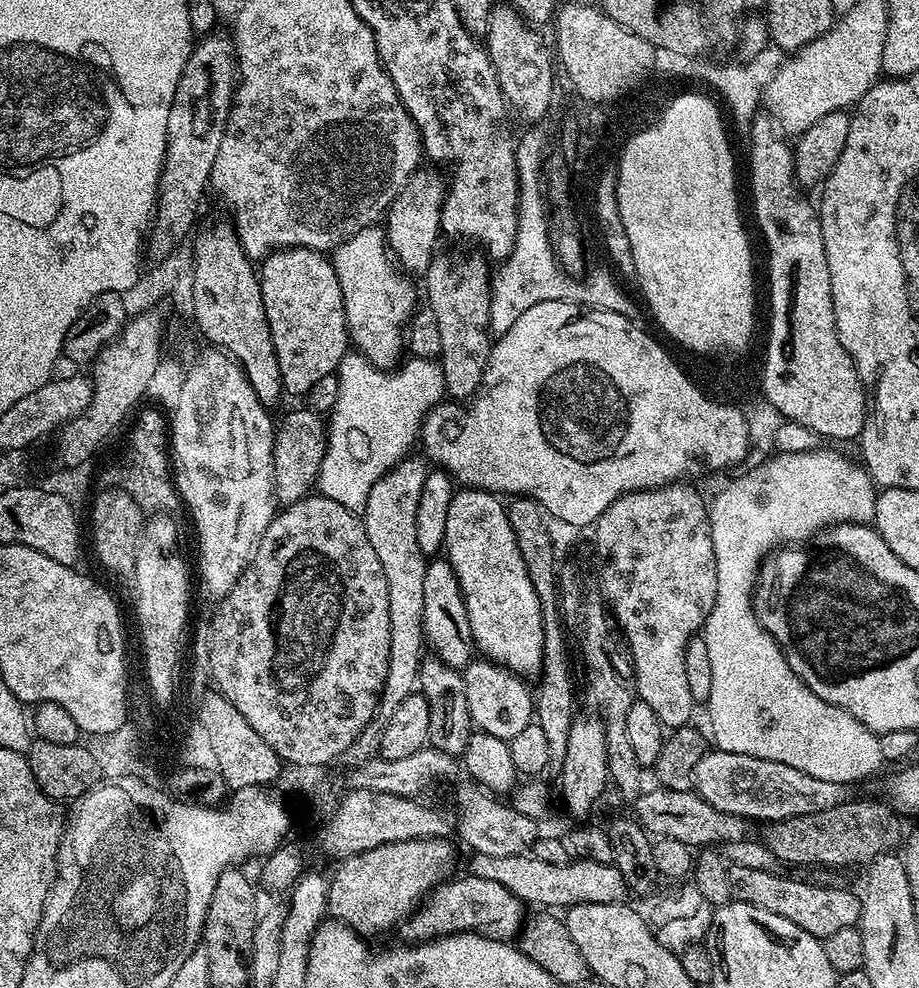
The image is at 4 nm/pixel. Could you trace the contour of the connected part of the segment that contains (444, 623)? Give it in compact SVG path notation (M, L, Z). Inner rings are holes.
M438 559L440 560L434 564L429 563L424 569L424 639L430 652L432 648L431 655L435 659L440 660L447 668L463 670L474 659L474 648L465 632L468 611L460 593L456 571L447 559Z

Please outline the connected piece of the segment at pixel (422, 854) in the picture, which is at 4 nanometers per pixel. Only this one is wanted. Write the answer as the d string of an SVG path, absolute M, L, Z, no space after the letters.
M433 838L423 840L410 840L410 841L395 841L393 844L382 844L376 848L366 847L363 851L357 852L356 855L349 857L339 865L340 869L337 870L336 874L330 878L330 885L328 889L328 912L339 923L347 924L348 927L353 928L359 936L365 938L373 938L379 932L388 932L392 927L403 925L404 921L407 920L413 912L416 911L418 905L431 893L432 889L437 887L445 879L444 871L452 864L452 848L446 844L445 839Z

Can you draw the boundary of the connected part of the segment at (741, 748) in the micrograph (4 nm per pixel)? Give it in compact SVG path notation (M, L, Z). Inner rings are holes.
M820 451L775 454L765 464L730 481L710 500L708 521L712 527L718 590L712 615L702 629L706 654L710 654L712 675L706 711L712 723L715 747L719 751L785 763L814 778L852 786L856 784L855 780L866 779L885 763L880 749L880 736L851 713L826 702L814 690L810 690L810 686L806 686L806 682L797 676L796 669L784 657L783 647L760 625L757 609L752 609L752 587L756 584L760 563L767 552L775 553L781 546L796 546L792 544L808 540L816 531L819 533L841 522L868 524L875 517L878 488L867 471L857 461L856 465L836 452Z

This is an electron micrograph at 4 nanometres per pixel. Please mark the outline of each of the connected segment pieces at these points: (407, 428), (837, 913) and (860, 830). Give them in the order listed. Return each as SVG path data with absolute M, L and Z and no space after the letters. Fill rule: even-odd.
M349 350L344 355L338 369L339 376L340 389L332 404L332 420L330 416L326 424L328 449L324 452L320 467L318 492L356 514L367 503L368 495L376 483L409 455L408 447L417 443L425 417L420 412L412 412L412 408L408 408L408 400L396 392L396 380L390 379L391 371L374 367L360 352Z
M733 867L730 873L732 900L741 900L750 906L770 910L770 914L788 918L790 922L794 922L794 926L802 926L806 934L816 936L822 942L830 934L838 934L838 930L859 925L861 897L857 893L855 896L844 888L819 888L818 885L807 884L804 880L787 880L784 874L750 868Z
M851 798L844 804L838 805L834 809L822 810L821 813L802 814L801 817L790 817L782 821L769 823L764 828L766 830L762 835L762 840L778 859L787 865L790 863L830 864L832 866L861 864L861 866L867 866L871 864L875 856L881 856L883 852L895 849L902 840L902 831L900 832L901 817L887 803L884 804L878 804L874 800Z

